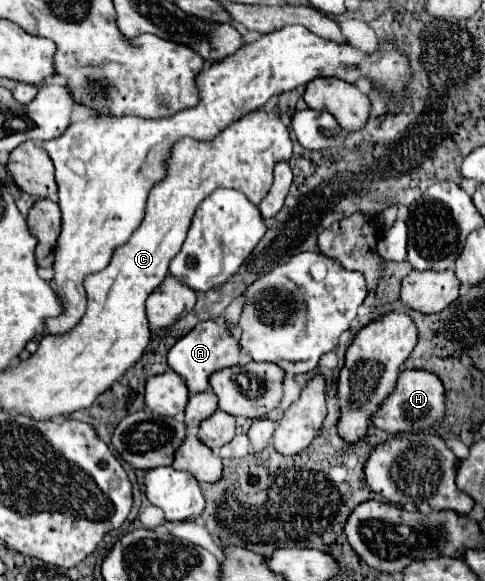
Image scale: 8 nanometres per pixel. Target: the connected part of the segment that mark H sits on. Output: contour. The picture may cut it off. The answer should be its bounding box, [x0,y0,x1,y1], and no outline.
[372,369,446,435]

